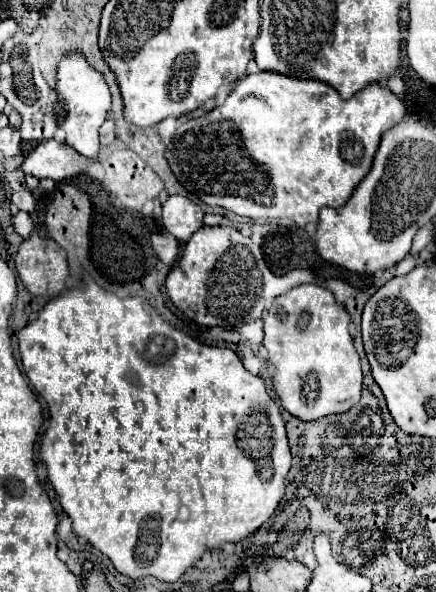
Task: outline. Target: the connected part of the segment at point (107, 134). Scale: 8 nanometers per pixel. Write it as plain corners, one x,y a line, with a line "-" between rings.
107,119
107,121
101,125
99,135
101,135
101,143
103,143
103,145
109,145
109,143
115,141
115,131
113,131
113,121
111,121
111,119

